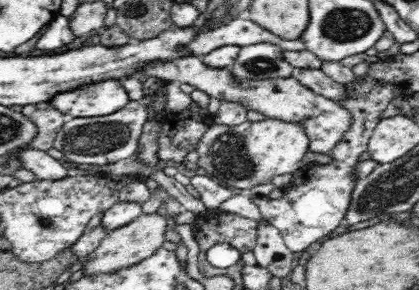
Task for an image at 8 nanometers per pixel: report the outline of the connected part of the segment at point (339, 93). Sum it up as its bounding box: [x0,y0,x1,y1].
[292,67,348,100]

